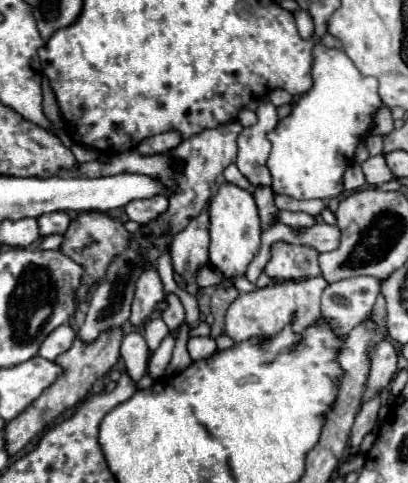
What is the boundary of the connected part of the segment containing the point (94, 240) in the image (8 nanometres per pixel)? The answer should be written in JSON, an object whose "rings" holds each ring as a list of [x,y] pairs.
{"rings":[[[89,211],[89,213],[83,213],[79,217],[75,217],[65,233],[65,239],[63,239],[63,245],[61,245],[61,251],[71,257],[73,261],[77,261],[79,265],[85,267],[85,277],[83,277],[83,285],[81,289],[77,291],[77,299],[83,301],[85,299],[85,293],[89,291],[89,287],[99,281],[109,263],[125,251],[125,247],[129,247],[129,231],[123,227],[123,223],[117,219],[117,217],[111,217],[111,215],[105,215],[105,213],[99,213],[99,211]]]}

